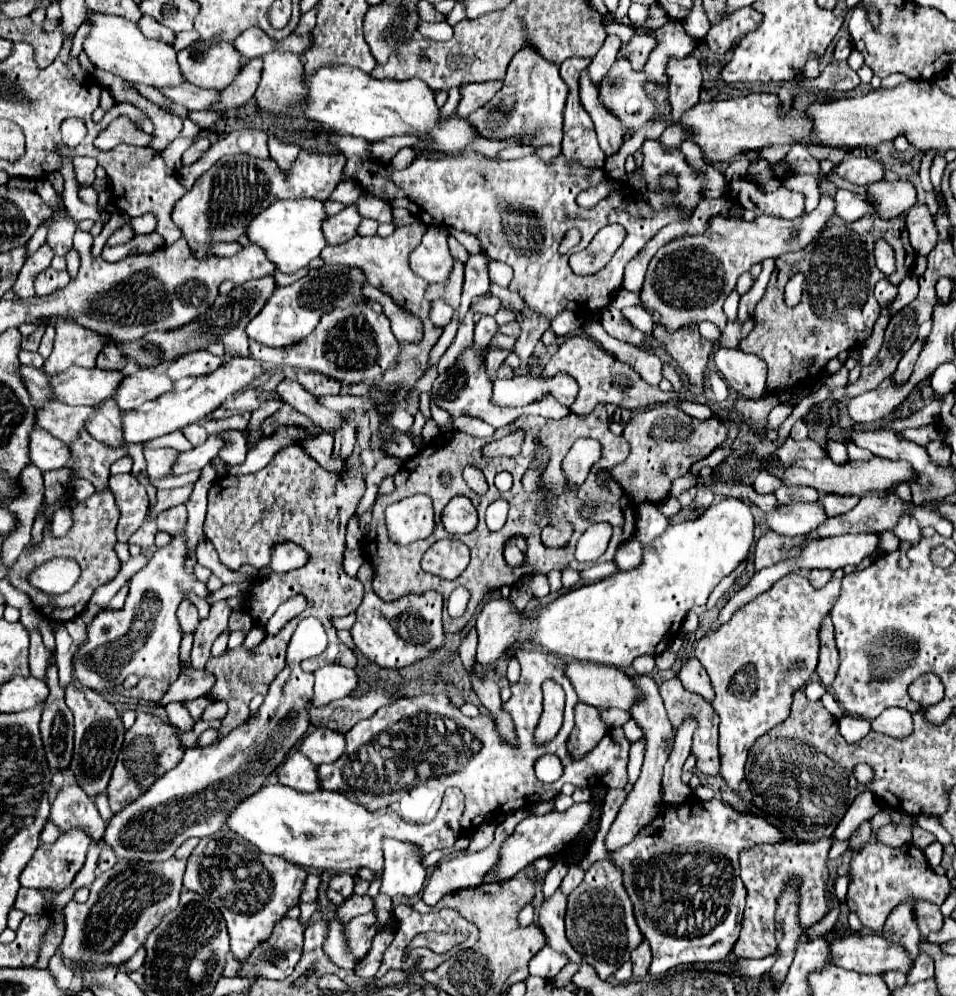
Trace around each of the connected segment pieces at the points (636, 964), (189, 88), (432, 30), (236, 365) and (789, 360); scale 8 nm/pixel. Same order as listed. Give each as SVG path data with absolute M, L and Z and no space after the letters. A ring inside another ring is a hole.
M642 940L638 944L638 948L632 952L632 974L634 978L644 978L648 974L648 966L650 966L650 960L652 960L652 954L650 954L650 944L646 940Z
M186 82L180 84L180 86L160 88L160 92L168 100L172 100L176 104L182 104L188 110L206 110L218 100L218 90L210 92L210 90L204 90L204 88L194 88L192 84L186 84Z
M420 22L418 24L418 32L426 38L434 38L434 40L450 40L452 38L452 26L446 22L438 22L438 24L428 24L428 22Z
M234 358L228 360L224 366L220 366L210 376L196 376L196 378L182 378L174 382L170 392L164 392L156 400L150 400L142 404L136 410L130 410L122 418L122 440L124 446L132 444L146 444L148 440L154 440L158 436L182 430L188 424L194 424L198 418L204 418L208 412L218 408L226 398L234 396L238 390L246 388L250 380L258 378L262 374L262 366L254 358Z
M834 216L806 248L782 254L776 260L766 294L756 304L752 314L756 324L738 346L742 352L750 352L766 360L768 392L772 394L780 388L812 386L816 380L820 380L820 372L830 358L860 346L872 334L874 322L880 316L880 306L874 298L876 282L888 278L892 284L900 284L910 274L914 260L916 252L908 242L902 216L898 216L898 220L862 216L852 224L846 224ZM880 238L894 248L896 270L890 276L880 272L874 262L874 244ZM796 272L804 274L802 300L798 306L788 308L784 304L784 286ZM814 302L818 302L818 314L814 312ZM812 328L818 328L820 334L814 336L810 332Z

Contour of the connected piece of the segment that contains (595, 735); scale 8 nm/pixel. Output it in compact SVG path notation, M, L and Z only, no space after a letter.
M586 704L576 706L576 726L568 740L568 752L574 760L580 760L586 756L606 734L606 726L600 720L600 712L594 712L594 708L586 708Z

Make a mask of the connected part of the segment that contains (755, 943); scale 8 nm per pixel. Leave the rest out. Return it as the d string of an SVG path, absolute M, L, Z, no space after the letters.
M834 838L818 840L818 842L800 842L800 844L758 844L750 850L744 850L740 856L740 878L746 886L746 910L742 920L742 932L734 946L734 954L740 958L766 958L776 952L774 938L774 908L776 898L784 890L784 884L794 878L800 880L800 924L802 928L810 928L820 922L828 912L828 856Z

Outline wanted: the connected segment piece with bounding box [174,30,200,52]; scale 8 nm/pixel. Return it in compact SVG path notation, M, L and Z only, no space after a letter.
M190 30L190 32L180 32L180 34L176 36L174 48L180 52L182 48L188 48L190 44L194 44L194 42L198 42L198 40L200 40L200 36L198 36L198 32L194 32L194 30Z

